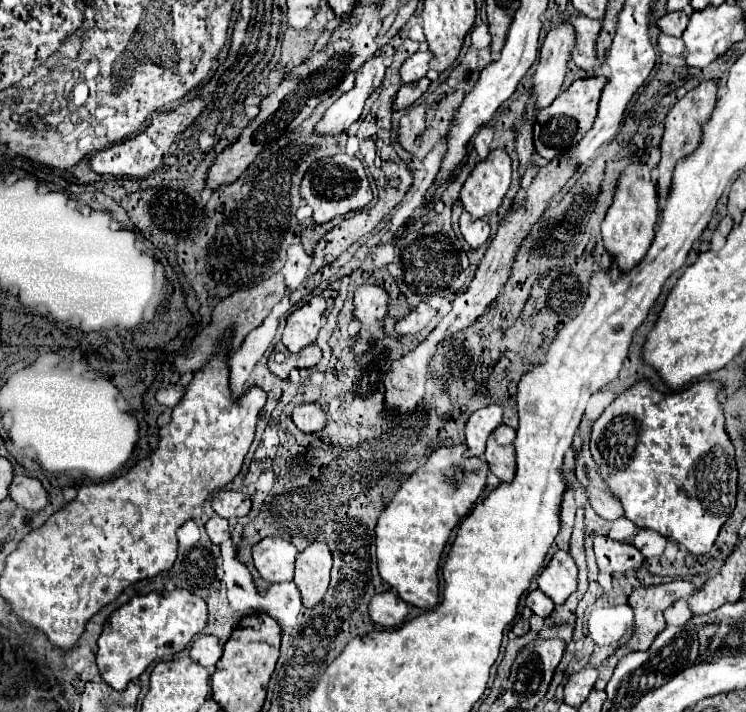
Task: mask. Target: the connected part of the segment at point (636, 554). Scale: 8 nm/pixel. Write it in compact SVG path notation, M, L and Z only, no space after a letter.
M608 536L594 538L594 552L596 552L596 562L600 572L606 572L606 574L640 568L640 564L644 562L644 556L632 544L618 542Z

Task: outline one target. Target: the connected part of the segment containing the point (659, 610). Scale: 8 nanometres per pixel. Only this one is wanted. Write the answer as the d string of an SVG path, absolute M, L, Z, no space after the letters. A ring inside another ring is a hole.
M674 580L674 582L666 582L666 584L658 584L658 586L636 588L636 590L630 594L630 598L628 598L630 608L634 610L636 630L634 630L634 634L632 634L630 642L622 644L622 646L614 652L614 656L610 656L610 658L608 658L608 660L606 660L606 662L598 668L598 682L596 682L596 690L604 690L604 688L606 688L608 680L612 678L612 672L614 672L614 668L616 668L618 660L620 660L624 654L638 652L638 650L648 650L648 648L650 648L650 644L654 642L654 638L656 638L656 636L664 630L664 626L666 626L666 620L664 620L664 610L666 610L666 608L670 608L676 600L680 600L680 598L684 598L684 596L692 596L692 594L696 594L696 590L698 590L698 586L696 586L694 582L688 582L688 580Z

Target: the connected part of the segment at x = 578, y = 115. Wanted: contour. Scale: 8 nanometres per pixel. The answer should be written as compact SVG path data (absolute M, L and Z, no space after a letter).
M590 76L590 78L576 80L576 82L572 82L572 86L566 92L562 92L552 102L552 106L538 112L536 126L534 126L534 146L542 158L546 158L546 160L556 158L564 150L568 150L576 142L580 142L580 138L584 138L584 134L588 130L592 130L596 114L598 114L600 94L606 84L608 84L606 76Z

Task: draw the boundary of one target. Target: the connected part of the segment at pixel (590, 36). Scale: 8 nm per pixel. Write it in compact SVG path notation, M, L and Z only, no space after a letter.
M584 16L576 18L572 24L576 28L576 48L572 52L572 60L578 68L594 74L606 62L604 58L596 58L596 38L602 30L602 24Z

